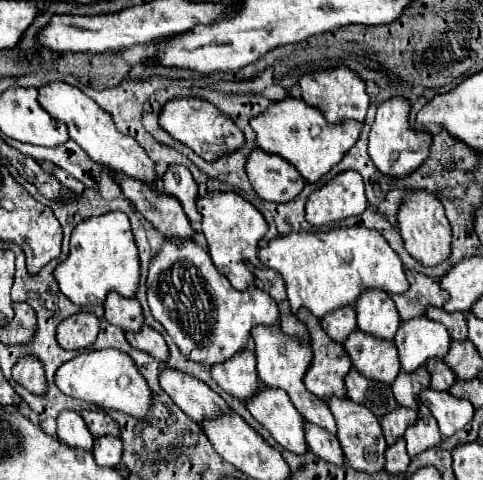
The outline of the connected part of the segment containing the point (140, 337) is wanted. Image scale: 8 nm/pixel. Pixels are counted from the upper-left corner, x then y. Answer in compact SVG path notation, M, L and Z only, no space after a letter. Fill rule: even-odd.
M144 326L144 328L142 328L140 332L136 332L136 334L126 332L126 340L128 340L134 348L138 348L138 350L142 350L142 352L146 352L146 354L162 360L162 362L166 362L168 356L170 356L170 354L168 354L168 346L166 346L162 334L156 332L154 328L150 328L150 326Z

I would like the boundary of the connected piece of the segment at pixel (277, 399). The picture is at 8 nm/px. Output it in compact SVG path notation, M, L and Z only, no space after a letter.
M260 388L260 392L246 404L250 414L272 434L272 438L294 454L306 454L306 432L304 418L288 400L284 390Z

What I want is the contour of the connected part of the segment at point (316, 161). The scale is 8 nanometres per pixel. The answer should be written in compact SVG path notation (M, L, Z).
M286 98L282 102L272 104L266 112L250 120L250 126L256 132L256 142L264 152L282 156L308 180L318 182L332 166L336 166L344 154L356 144L360 132L364 128L362 122L356 124L328 124L318 108L304 104L296 98Z

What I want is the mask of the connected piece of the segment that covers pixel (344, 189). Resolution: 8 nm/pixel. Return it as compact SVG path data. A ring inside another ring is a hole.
M354 170L342 172L322 188L314 190L306 202L306 220L312 226L330 226L352 216L360 216L368 206L362 176Z

